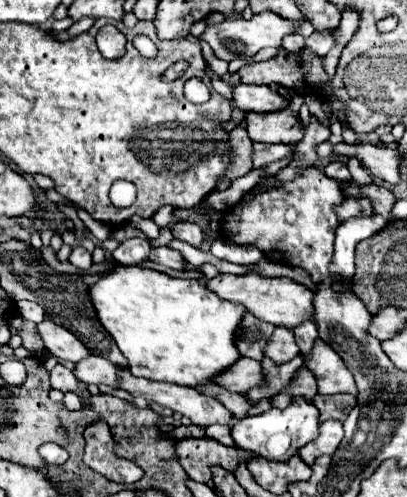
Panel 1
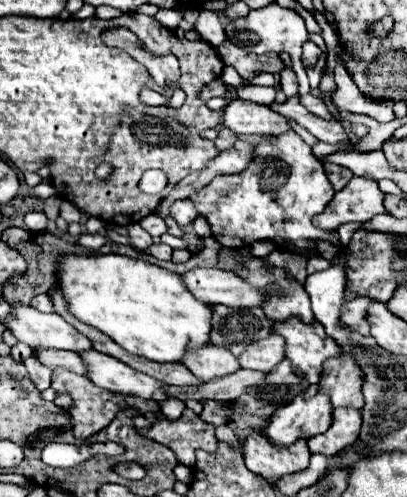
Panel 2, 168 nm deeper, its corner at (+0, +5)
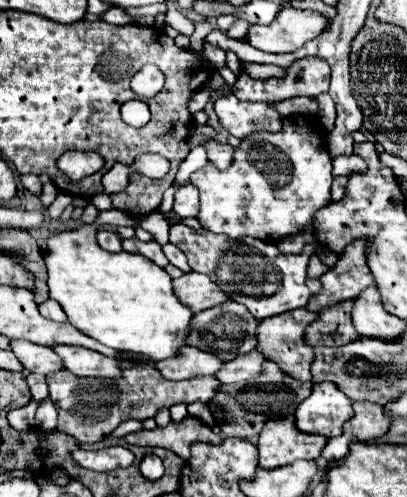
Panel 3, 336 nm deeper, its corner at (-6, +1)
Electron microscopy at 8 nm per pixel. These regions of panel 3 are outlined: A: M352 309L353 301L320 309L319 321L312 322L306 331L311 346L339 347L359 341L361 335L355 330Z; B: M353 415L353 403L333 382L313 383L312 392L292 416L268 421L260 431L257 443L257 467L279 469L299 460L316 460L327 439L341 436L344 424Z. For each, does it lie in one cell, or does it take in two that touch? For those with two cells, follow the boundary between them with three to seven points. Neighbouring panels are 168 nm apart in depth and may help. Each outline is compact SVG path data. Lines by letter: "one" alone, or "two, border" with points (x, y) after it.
A: one
B: two, border (292, 416), (293, 423), (300, 432), (316, 433), (326, 439)

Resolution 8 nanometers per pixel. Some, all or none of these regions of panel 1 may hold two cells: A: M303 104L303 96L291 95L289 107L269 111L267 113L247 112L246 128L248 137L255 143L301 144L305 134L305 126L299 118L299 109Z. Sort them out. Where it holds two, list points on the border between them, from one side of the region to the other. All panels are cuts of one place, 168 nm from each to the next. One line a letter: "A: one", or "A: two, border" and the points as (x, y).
A: one

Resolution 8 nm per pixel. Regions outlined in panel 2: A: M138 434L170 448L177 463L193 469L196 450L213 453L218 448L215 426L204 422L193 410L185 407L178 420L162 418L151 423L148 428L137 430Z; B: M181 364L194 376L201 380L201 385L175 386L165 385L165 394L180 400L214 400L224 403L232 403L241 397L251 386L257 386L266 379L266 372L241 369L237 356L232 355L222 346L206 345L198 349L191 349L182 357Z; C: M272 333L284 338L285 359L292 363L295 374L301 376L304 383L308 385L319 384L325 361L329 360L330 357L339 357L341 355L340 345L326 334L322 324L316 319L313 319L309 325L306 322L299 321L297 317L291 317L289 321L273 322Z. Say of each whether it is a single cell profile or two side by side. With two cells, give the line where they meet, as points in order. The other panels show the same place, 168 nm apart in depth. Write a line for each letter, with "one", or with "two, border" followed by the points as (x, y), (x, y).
A: one
B: two, border (241, 369), (237, 369), (222, 377), (201, 382)
C: one

